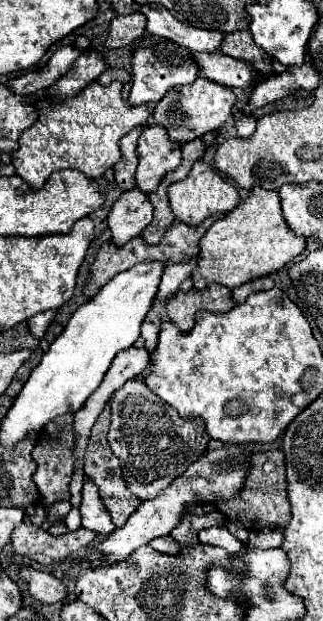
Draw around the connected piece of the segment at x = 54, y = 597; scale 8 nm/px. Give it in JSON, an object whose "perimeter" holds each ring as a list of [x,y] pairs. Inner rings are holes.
{"perimeter":[[[24,567],[20,571],[20,575],[28,583],[30,595],[34,599],[44,601],[44,603],[64,603],[66,601],[66,597],[68,597],[66,585],[60,579],[56,579],[54,575],[44,573],[44,571],[34,571],[28,567]]]}

